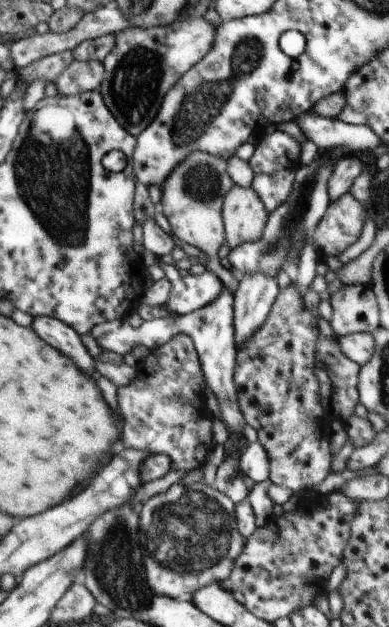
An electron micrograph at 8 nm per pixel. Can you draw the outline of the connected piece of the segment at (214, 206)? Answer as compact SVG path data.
M193 152L162 185L162 196L158 209L167 217L171 232L179 237L182 245L191 251L207 254L205 269L219 273L227 281L227 289L235 293L239 288L239 276L220 263L219 247L226 241L225 219L223 216L225 197L233 188L233 181L227 174L228 161L222 157Z

